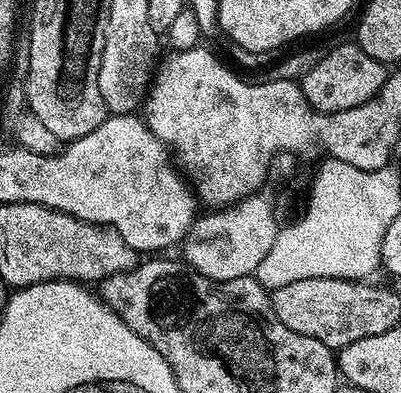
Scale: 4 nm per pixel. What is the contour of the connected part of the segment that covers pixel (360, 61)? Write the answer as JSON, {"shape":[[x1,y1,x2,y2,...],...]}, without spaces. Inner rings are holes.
{"shape":[[349,41,338,44,333,51,328,51,320,60,315,60,310,73,306,73,299,84,309,105,315,111,329,115,342,113,342,109,354,109,354,105,362,105,376,98,385,78,385,64,374,61,374,57,361,49,359,43]]}

